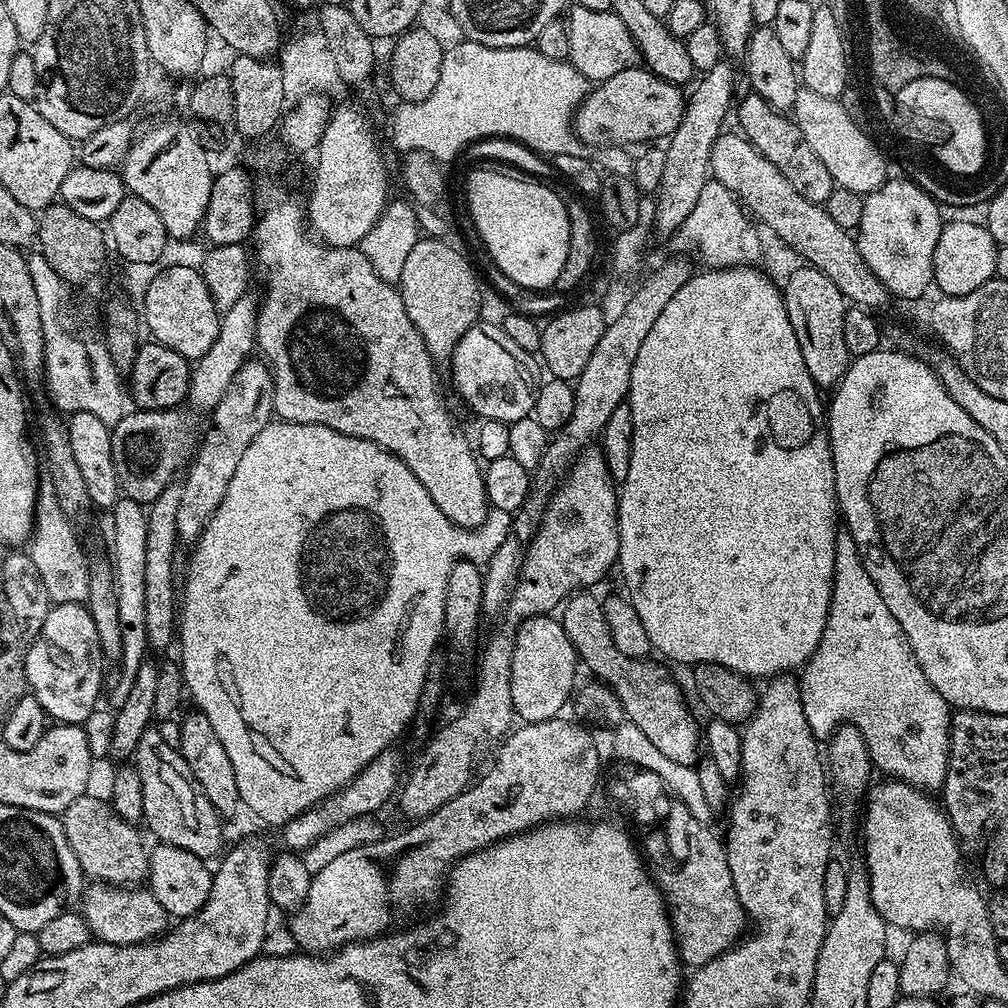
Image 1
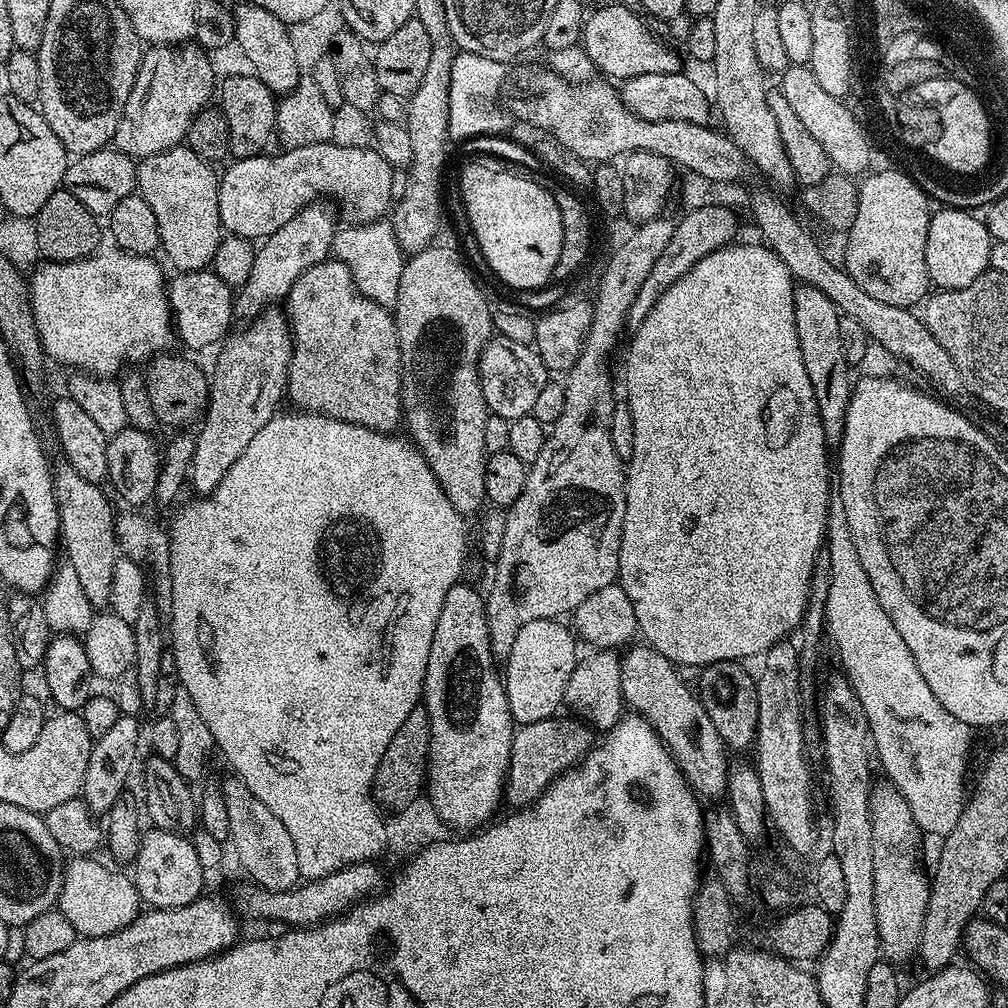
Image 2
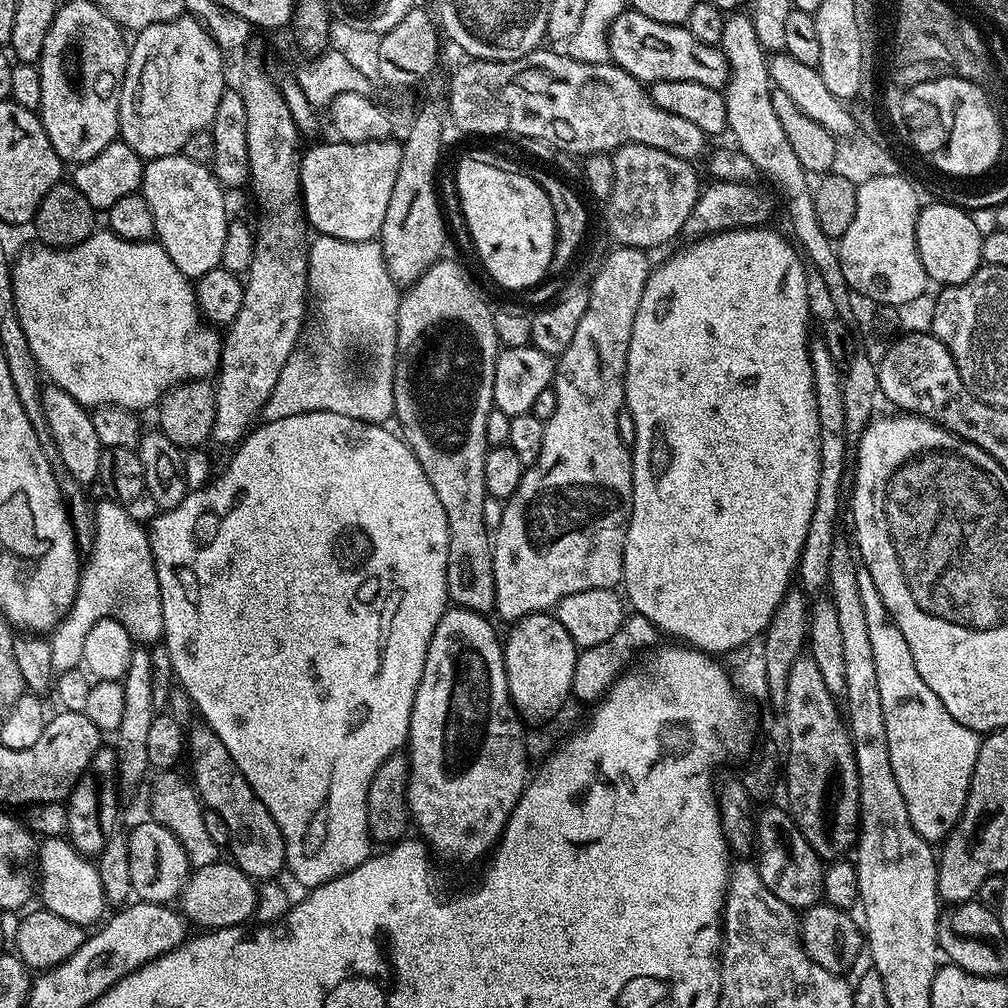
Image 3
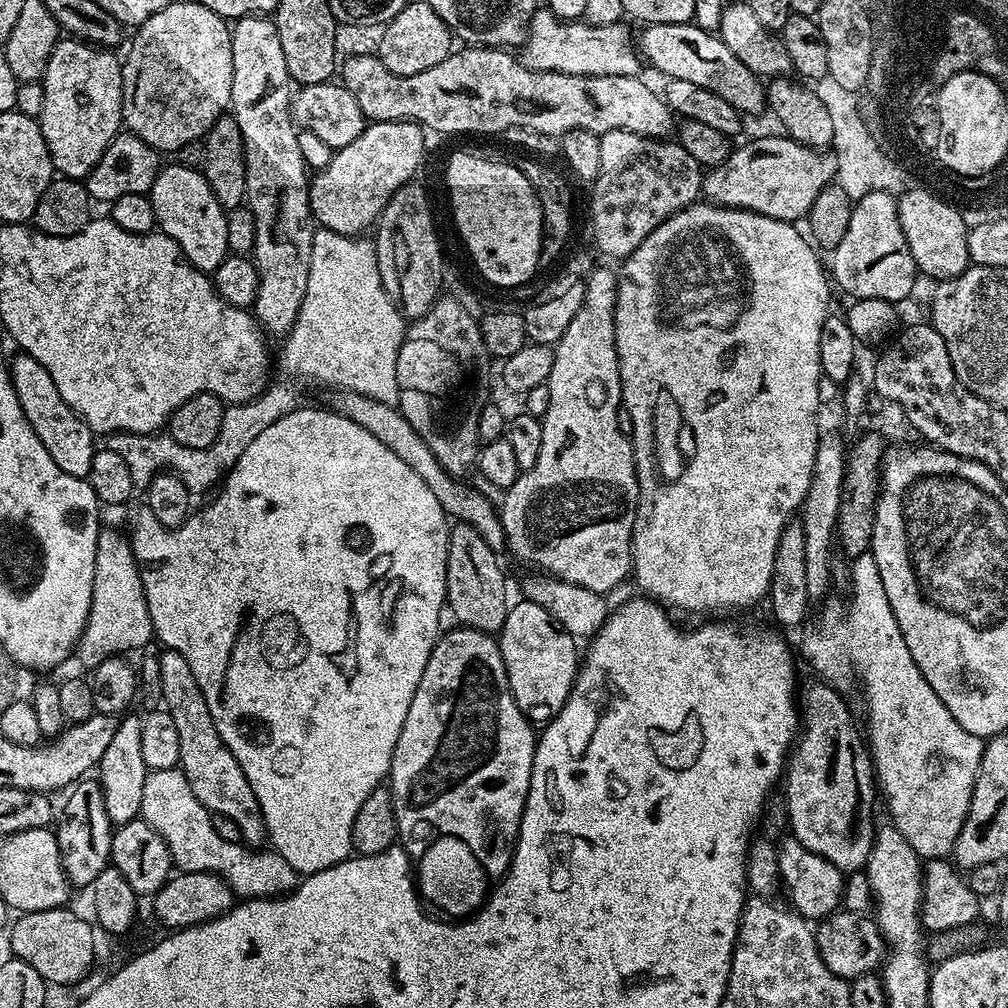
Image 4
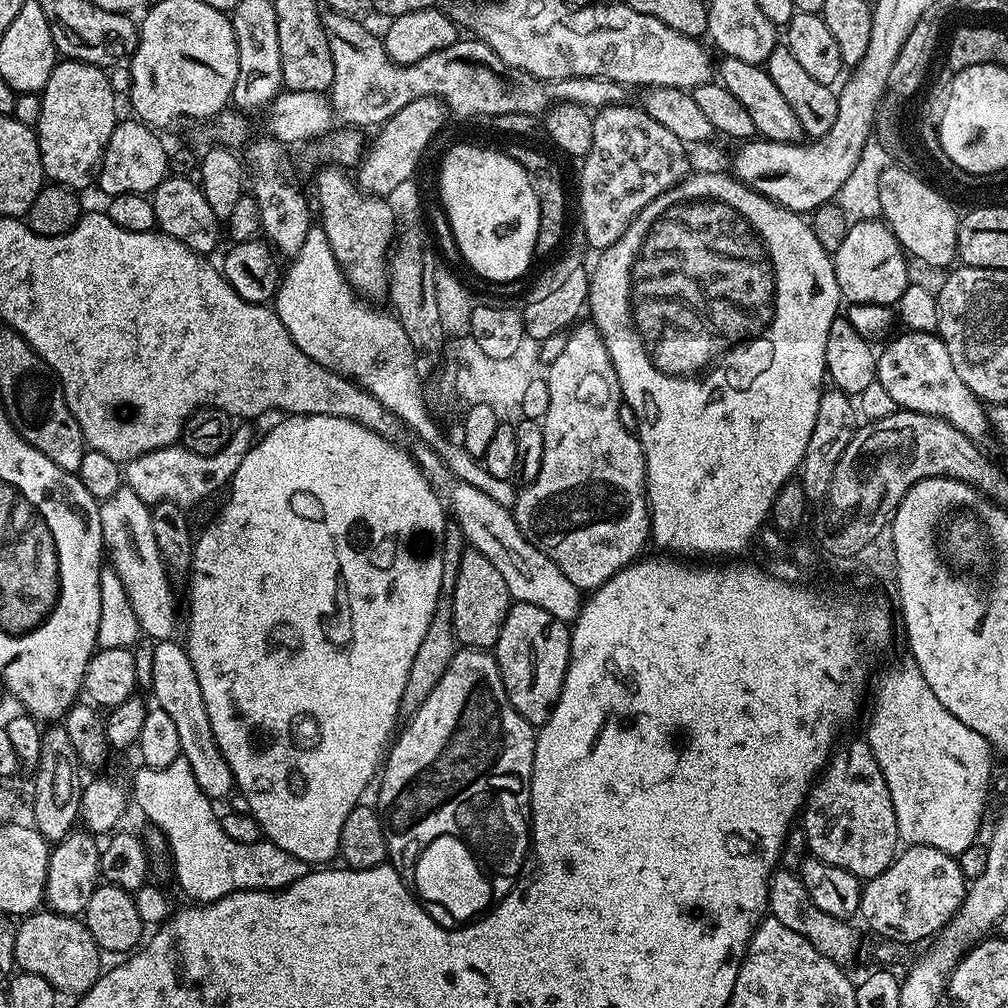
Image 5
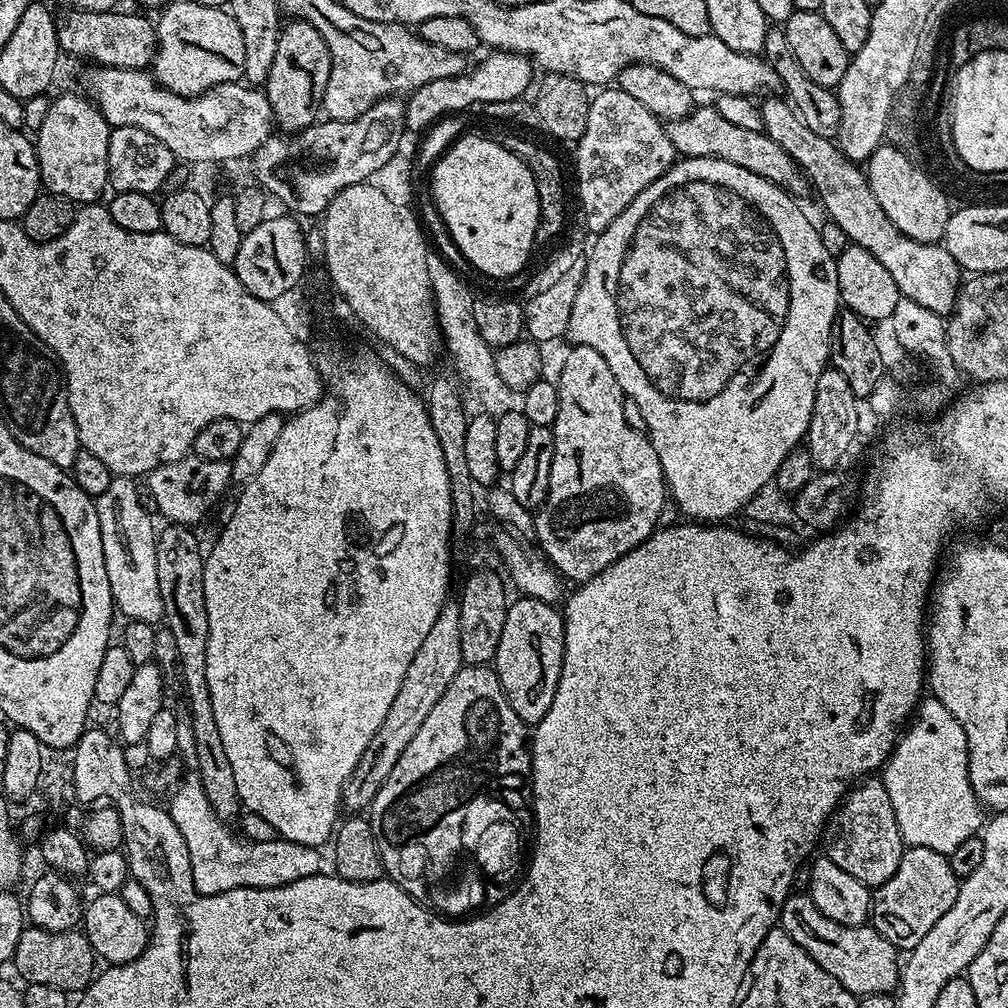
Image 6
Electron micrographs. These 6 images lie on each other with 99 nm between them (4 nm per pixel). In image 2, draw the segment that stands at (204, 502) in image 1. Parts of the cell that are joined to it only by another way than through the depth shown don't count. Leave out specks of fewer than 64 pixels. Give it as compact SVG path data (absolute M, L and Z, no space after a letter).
M273 306L245 328L248 329L236 337L233 335L219 349L220 361L216 364L216 373L213 371L210 376L208 407L196 436L190 473L191 487L193 484L200 494L211 494L220 485L230 466L242 458L242 450L250 446L254 434L277 415L279 408L276 407L286 396L288 367L292 361L292 330L288 327L287 315Z

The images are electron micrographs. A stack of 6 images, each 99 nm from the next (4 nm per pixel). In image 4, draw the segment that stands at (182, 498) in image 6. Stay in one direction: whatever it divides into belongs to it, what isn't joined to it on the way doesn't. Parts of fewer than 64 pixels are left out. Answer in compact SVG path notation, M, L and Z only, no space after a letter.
M269 383L260 395L244 404L227 405L222 414L222 430L218 430L218 438L205 448L182 446L167 434L150 436L133 436L131 434L112 434L107 437L106 447L114 450L114 454L122 454L126 467L130 469L130 478L137 489L147 489L148 483L157 472L174 472L182 478L189 493L204 492L207 488L215 489L223 481L228 472L242 458L246 446L266 430L266 426L274 426L278 418L290 414L298 407L296 392L288 384Z

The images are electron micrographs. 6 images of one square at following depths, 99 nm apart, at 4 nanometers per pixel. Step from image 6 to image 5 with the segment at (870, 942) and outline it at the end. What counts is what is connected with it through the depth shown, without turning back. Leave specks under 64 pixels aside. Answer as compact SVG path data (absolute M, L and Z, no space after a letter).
M783 870L773 872L768 880L768 912L771 919L782 922L782 926L794 930L794 934L802 934L802 938L806 938L806 942L810 942L810 946L814 946L818 954L830 958L841 966L848 966L860 948L860 936L851 928L853 925L830 914L822 914L822 910L814 906L806 886L795 872Z

